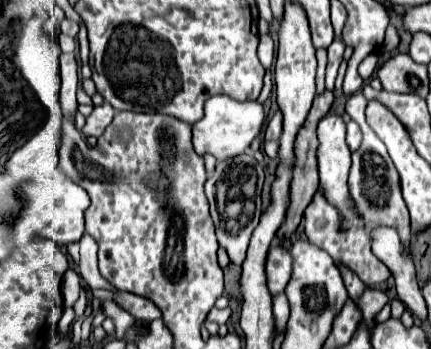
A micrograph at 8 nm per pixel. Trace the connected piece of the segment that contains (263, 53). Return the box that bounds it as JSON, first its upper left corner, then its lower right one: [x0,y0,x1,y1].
[257,35,275,70]

